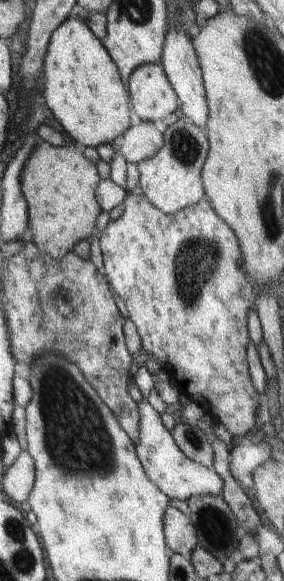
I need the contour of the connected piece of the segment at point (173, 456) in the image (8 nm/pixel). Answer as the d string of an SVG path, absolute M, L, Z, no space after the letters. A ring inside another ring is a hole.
M147 398L137 404L139 409L138 441L135 450L147 476L162 490L170 500L186 501L195 495L221 496L225 483L210 468L187 458L173 442L171 432L161 422L161 415L148 403Z

